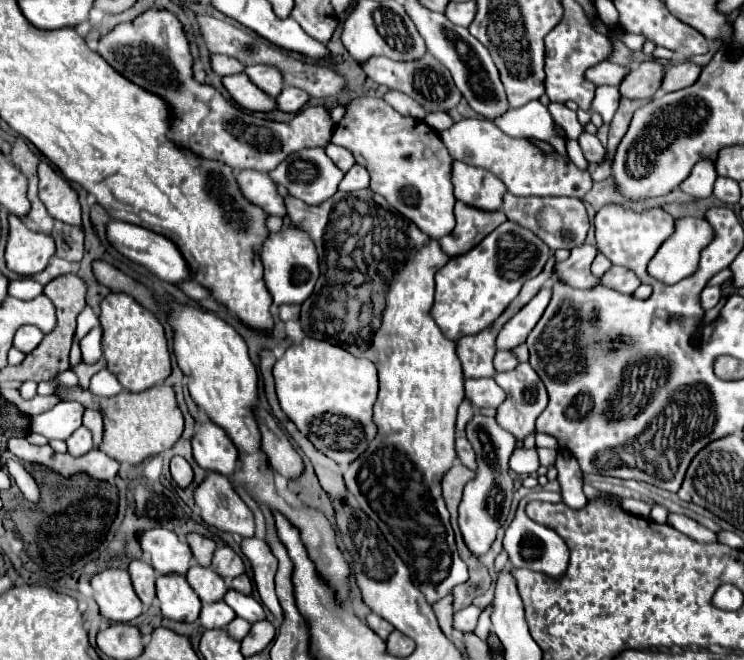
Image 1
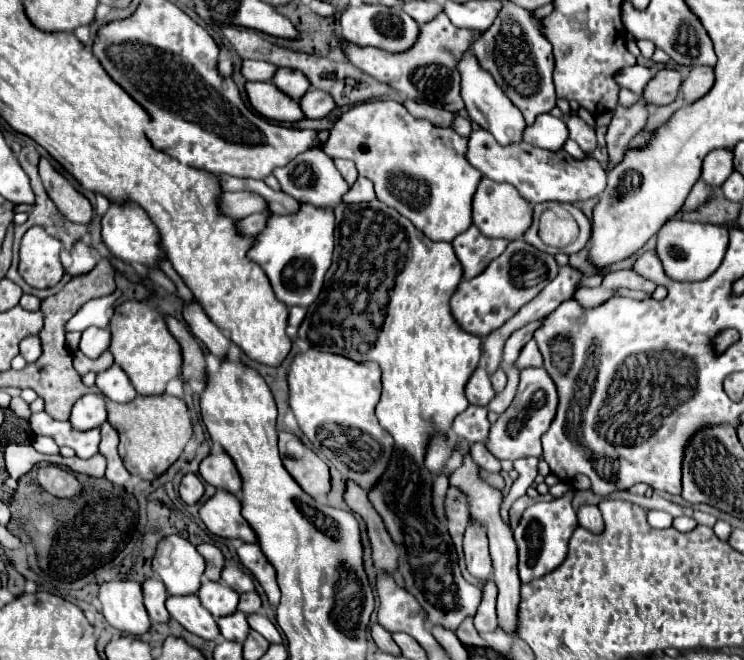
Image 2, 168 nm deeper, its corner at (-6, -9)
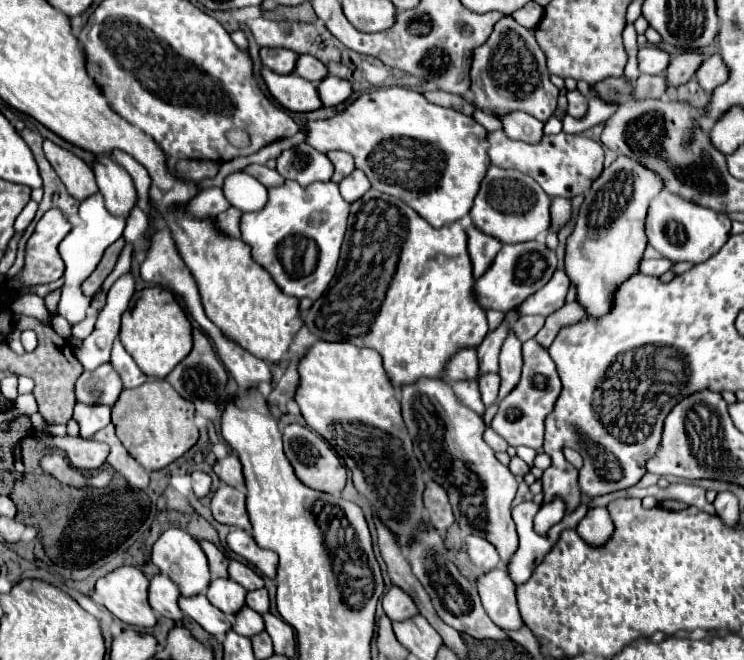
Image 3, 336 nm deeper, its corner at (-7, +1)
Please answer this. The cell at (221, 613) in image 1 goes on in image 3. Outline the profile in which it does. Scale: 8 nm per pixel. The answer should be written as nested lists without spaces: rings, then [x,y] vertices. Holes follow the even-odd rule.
[[[244,606],[232,618],[232,630],[246,636],[246,638],[252,638],[252,636],[256,636],[264,630],[264,618],[262,618],[262,614],[258,614],[258,612],[250,610],[248,606]]]

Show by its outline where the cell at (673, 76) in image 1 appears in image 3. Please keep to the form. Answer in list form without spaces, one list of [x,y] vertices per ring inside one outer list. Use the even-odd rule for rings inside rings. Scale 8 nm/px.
[[[712,54],[708,60],[704,60],[696,72],[696,78],[698,78],[698,84],[708,92],[724,84],[728,80],[728,68],[724,66],[724,60],[720,58],[720,54]]]

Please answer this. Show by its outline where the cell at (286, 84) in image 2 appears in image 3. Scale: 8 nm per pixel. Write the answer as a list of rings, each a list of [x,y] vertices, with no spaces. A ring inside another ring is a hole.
[[[304,54],[304,56],[298,58],[298,64],[296,64],[294,72],[304,76],[310,82],[322,82],[328,76],[328,68],[318,58],[314,58],[310,54]]]

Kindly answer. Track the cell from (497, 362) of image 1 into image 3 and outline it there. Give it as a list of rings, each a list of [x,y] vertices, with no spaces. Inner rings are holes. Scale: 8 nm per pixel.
[[[484,374],[480,380],[480,394],[482,394],[482,402],[484,406],[492,406],[498,402],[498,386],[500,386],[500,376],[498,374]]]

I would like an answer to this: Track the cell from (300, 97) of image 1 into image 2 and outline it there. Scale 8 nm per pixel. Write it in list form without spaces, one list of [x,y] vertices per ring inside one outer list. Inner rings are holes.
[[[307,90],[299,100],[299,106],[303,108],[305,118],[325,118],[335,108],[335,102],[321,90]]]

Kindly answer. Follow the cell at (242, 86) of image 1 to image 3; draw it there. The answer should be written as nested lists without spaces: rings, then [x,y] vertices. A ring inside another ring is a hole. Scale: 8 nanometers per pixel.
[[[268,68],[262,70],[262,76],[266,80],[266,86],[270,90],[270,94],[290,112],[312,112],[312,110],[318,110],[322,108],[322,102],[320,102],[320,96],[318,96],[318,88],[314,82],[306,82],[306,78],[298,76],[298,74],[278,74],[278,72],[272,72]]]

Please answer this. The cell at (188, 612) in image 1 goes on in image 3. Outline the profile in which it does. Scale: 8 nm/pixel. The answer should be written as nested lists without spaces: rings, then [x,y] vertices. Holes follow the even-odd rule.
[[[198,594],[198,596],[192,596],[192,598],[180,598],[180,608],[182,612],[196,620],[208,634],[212,636],[220,636],[220,634],[226,634],[230,628],[232,628],[232,618],[226,616],[224,612],[216,610],[216,606],[212,606],[208,602],[206,596]]]

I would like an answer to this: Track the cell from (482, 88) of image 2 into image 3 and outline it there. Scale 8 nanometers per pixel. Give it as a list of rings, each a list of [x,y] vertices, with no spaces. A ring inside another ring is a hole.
[[[510,112],[510,114],[498,116],[498,118],[504,126],[504,132],[514,140],[524,140],[528,144],[536,144],[544,136],[544,132],[542,132],[544,124],[526,112]]]

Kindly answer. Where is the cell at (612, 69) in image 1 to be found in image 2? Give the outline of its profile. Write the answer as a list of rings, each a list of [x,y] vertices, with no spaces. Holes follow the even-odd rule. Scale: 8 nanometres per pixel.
[[[629,66],[629,68],[623,68],[621,72],[615,74],[615,82],[621,86],[621,88],[627,88],[631,92],[635,92],[637,96],[643,92],[645,84],[651,80],[653,72],[647,68],[647,66]]]

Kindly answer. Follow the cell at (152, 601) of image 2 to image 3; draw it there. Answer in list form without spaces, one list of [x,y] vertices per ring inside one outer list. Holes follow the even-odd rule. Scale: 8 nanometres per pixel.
[[[158,574],[150,580],[150,606],[164,618],[170,618],[174,622],[182,622],[184,612],[178,606],[180,590],[178,586],[164,574]]]

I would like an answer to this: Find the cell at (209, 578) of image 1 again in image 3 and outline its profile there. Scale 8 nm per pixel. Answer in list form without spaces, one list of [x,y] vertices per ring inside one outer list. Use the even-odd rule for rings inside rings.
[[[216,578],[212,580],[208,592],[206,592],[206,598],[216,606],[220,608],[224,614],[228,616],[234,616],[246,602],[246,590],[236,584],[234,580],[230,578]]]

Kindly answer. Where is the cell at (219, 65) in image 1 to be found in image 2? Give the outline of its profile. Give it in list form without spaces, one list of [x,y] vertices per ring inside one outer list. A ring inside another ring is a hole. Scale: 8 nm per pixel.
[[[243,60],[243,64],[241,64],[241,74],[245,80],[267,82],[267,80],[271,80],[275,70],[277,70],[277,66],[267,64],[267,62],[259,62],[259,60]]]

